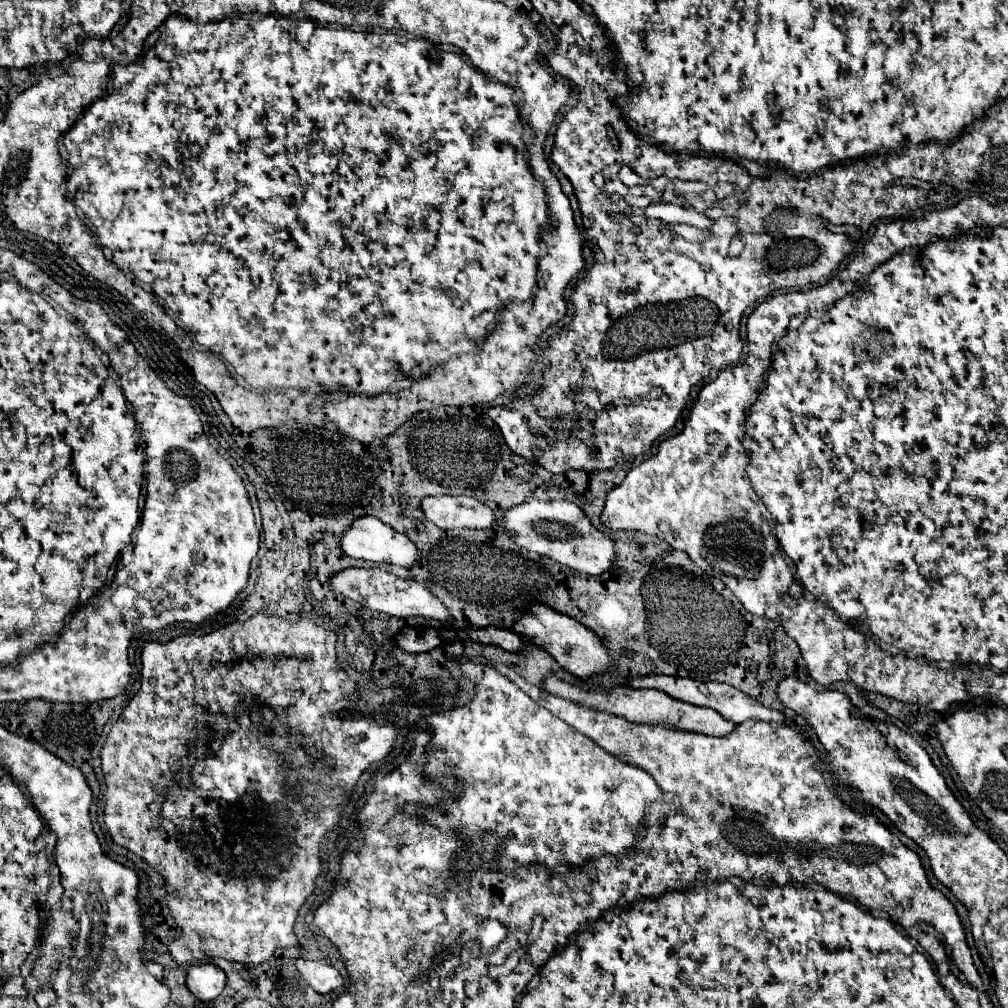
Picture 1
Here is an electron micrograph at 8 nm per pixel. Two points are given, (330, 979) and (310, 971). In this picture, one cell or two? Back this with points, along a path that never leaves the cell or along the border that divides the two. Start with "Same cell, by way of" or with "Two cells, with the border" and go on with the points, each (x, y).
Same cell, by way of (320, 975)

